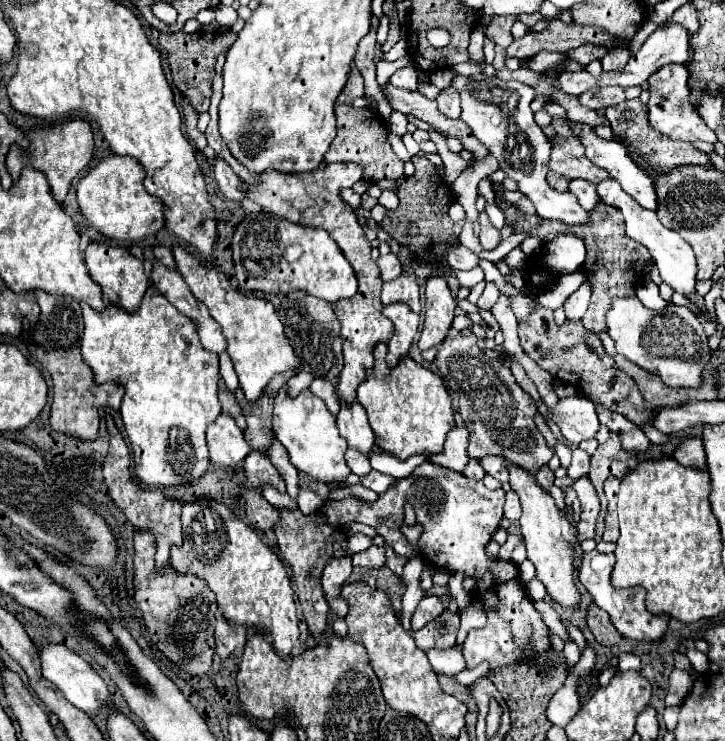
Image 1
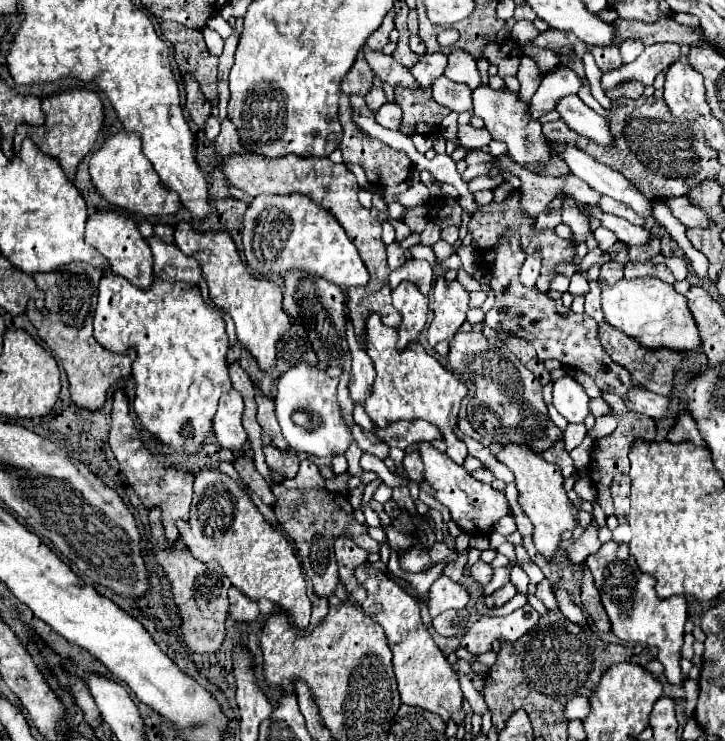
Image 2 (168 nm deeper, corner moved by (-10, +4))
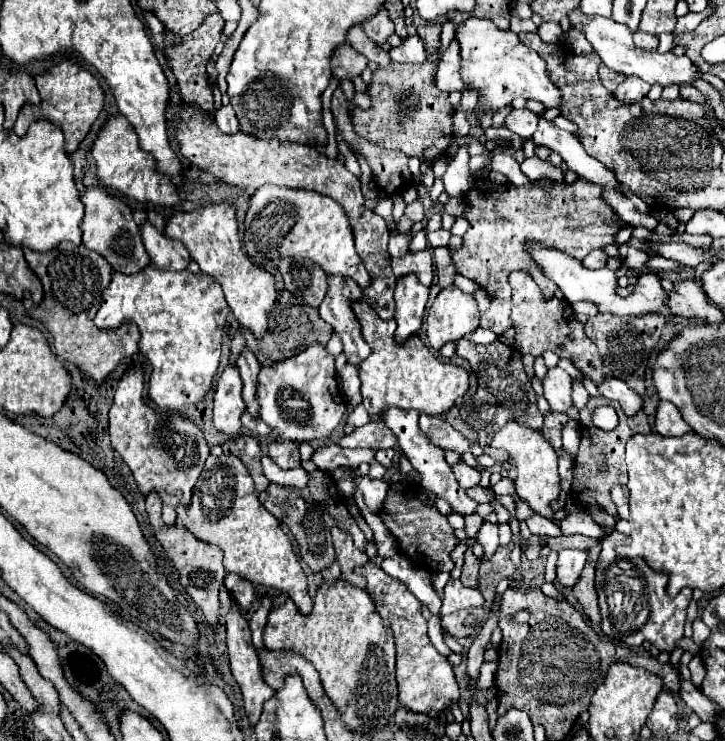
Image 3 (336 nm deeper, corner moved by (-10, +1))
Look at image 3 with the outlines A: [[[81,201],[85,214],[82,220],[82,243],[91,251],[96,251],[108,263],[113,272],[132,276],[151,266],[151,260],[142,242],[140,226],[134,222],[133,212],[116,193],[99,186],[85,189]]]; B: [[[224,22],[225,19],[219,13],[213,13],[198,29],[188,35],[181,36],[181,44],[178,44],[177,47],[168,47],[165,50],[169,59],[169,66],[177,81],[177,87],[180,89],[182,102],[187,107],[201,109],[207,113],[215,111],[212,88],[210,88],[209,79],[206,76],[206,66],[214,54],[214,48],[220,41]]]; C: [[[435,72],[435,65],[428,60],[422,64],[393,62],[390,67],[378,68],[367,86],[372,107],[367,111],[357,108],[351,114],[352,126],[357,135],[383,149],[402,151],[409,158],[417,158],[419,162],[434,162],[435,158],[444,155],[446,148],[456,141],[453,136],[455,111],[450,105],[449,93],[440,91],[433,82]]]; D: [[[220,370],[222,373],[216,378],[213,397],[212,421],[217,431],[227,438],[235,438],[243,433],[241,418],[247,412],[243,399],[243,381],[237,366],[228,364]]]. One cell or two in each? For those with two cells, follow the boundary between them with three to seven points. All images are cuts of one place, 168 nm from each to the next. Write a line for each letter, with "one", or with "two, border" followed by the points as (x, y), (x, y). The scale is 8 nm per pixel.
A: one
B: one
C: one
D: one

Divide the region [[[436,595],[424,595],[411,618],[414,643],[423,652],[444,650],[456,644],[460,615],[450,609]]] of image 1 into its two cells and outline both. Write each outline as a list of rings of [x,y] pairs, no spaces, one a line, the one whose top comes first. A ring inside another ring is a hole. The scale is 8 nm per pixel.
[[[424,595],[411,618],[411,629],[409,633],[417,632],[425,624],[428,624],[428,622],[435,620],[437,616],[440,616],[444,612],[445,607],[446,605],[441,602],[438,596]]]
[[[444,609],[440,616],[425,624],[417,632],[413,632],[412,635],[416,646],[426,653],[432,649],[444,650],[452,648],[456,644],[456,634],[458,634],[459,628],[459,613]]]

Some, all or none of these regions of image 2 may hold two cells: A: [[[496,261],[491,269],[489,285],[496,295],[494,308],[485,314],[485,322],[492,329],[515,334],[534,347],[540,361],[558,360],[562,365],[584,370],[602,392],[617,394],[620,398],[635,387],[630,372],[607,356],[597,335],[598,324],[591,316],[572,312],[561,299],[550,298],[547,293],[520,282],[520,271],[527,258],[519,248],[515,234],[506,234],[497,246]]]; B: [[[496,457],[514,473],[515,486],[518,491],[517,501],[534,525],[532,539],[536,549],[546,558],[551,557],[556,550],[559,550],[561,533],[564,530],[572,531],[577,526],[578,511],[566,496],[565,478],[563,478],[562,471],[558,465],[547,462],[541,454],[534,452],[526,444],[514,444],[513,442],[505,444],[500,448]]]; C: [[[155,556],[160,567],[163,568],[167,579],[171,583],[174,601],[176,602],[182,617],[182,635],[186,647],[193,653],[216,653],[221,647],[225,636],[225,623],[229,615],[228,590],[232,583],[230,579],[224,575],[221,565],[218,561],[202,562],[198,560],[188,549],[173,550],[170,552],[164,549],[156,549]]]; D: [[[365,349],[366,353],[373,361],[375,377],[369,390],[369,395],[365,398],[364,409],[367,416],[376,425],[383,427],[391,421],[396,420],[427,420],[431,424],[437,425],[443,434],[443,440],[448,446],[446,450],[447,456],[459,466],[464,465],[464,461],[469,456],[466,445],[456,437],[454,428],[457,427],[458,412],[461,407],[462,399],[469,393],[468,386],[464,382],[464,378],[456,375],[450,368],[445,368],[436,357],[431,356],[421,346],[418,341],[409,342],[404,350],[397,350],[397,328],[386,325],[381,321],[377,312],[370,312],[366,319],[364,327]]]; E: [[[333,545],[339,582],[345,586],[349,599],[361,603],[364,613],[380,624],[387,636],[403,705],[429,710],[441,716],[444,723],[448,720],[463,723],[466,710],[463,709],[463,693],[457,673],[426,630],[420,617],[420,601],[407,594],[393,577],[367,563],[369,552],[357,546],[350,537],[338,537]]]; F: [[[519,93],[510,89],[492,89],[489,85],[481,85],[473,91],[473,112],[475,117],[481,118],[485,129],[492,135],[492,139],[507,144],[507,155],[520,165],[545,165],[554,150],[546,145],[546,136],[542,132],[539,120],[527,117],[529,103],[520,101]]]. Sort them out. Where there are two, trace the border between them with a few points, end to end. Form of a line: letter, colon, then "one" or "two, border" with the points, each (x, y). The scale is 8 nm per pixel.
A: one
B: one
C: one
D: one
E: two, border (366, 563), (362, 563), (353, 572), (357, 582), (366, 593), (365, 598), (360, 602)
F: one

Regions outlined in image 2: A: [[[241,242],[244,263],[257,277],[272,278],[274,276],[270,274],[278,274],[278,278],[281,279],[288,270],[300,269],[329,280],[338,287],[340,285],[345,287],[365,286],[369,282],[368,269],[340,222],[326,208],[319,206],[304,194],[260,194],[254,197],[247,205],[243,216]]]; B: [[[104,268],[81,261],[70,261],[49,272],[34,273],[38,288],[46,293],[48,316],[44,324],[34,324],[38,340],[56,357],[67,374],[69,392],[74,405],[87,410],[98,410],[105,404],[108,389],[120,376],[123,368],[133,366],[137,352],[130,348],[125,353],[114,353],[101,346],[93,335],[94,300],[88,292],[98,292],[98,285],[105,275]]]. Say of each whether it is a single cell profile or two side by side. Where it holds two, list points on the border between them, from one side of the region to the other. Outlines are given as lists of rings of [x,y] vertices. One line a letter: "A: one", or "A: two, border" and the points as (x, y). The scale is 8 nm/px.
A: one
B: one

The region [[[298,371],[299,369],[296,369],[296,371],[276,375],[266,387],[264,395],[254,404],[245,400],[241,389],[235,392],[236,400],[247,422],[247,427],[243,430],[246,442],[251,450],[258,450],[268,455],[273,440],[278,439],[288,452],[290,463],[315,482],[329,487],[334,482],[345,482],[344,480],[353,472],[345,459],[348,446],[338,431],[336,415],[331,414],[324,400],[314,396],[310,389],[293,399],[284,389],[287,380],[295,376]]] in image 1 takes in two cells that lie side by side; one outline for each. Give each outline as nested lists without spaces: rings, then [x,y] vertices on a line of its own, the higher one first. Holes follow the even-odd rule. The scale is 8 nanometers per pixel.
[[[296,369],[296,371],[276,375],[275,379],[266,387],[264,395],[254,404],[250,404],[248,400],[245,400],[244,393],[241,392],[241,389],[235,392],[236,400],[247,422],[247,427],[243,432],[251,450],[258,450],[258,452],[268,455],[270,445],[272,445],[275,439],[272,428],[274,400],[278,391],[284,388],[287,380],[295,376],[298,371],[299,369]]]
[[[284,388],[278,391],[273,405],[272,428],[275,439],[278,439],[284,446],[285,451],[288,452],[290,463],[298,471],[304,472],[312,480],[315,480],[315,482],[326,484],[330,487],[334,482],[345,482],[344,480],[353,473],[345,459],[348,446],[346,440],[340,436],[338,431],[336,415],[331,414],[324,400],[321,400],[319,396],[314,396],[310,389],[293,399],[287,395]]]

